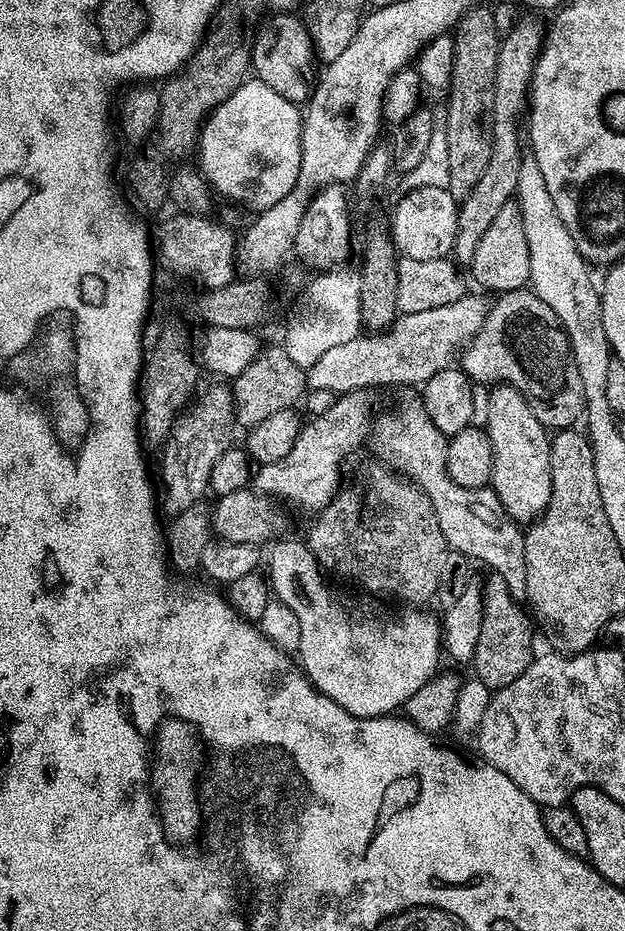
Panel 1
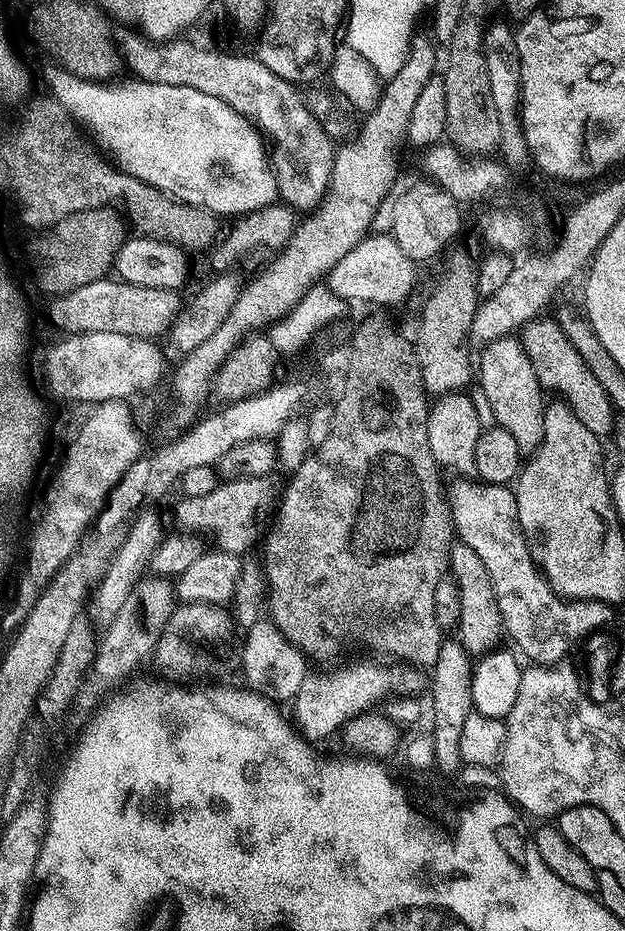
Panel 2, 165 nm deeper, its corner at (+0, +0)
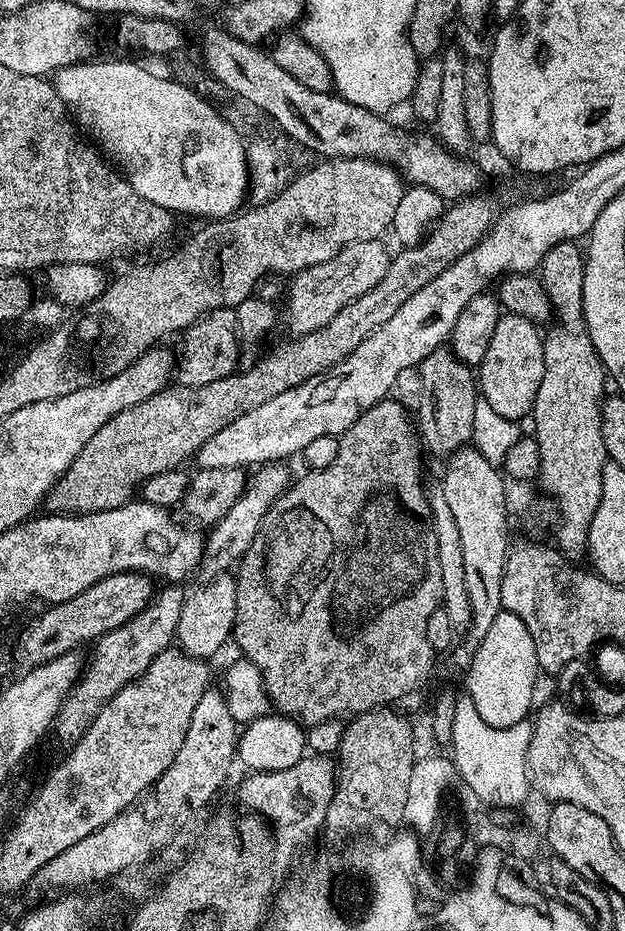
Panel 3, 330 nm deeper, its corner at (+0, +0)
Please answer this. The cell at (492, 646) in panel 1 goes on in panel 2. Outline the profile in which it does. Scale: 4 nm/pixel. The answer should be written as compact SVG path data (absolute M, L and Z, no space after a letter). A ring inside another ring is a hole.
M456 542L448 552L448 572L458 586L458 598L462 602L460 621L455 626L460 645L473 658L497 651L501 647L500 636L502 640L505 630L498 610L498 598L494 594L494 582L490 582L490 570L486 570L482 558L478 558L470 546Z

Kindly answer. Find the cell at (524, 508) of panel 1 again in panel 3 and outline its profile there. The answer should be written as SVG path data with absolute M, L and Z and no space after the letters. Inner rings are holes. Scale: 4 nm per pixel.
M511 314L501 315L498 327L490 338L486 358L478 365L478 392L483 403L502 414L507 420L523 421L531 417L534 398L538 398L538 386L544 373L544 336L531 320Z

